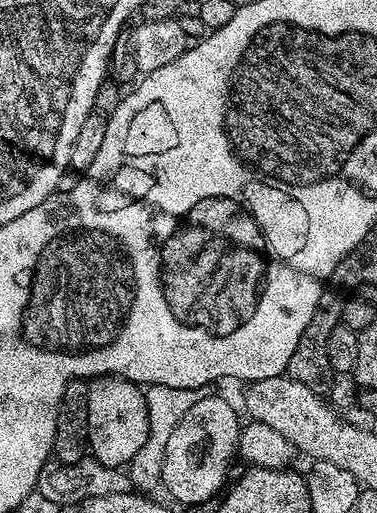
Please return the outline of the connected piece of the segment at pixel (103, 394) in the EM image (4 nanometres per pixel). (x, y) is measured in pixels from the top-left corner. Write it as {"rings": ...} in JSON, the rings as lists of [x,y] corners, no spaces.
{"rings":[[[102,375],[88,383],[88,451],[91,458],[107,467],[127,468],[138,449],[146,445],[149,433],[150,417],[141,384],[131,383],[129,379],[117,379],[115,375]]]}

